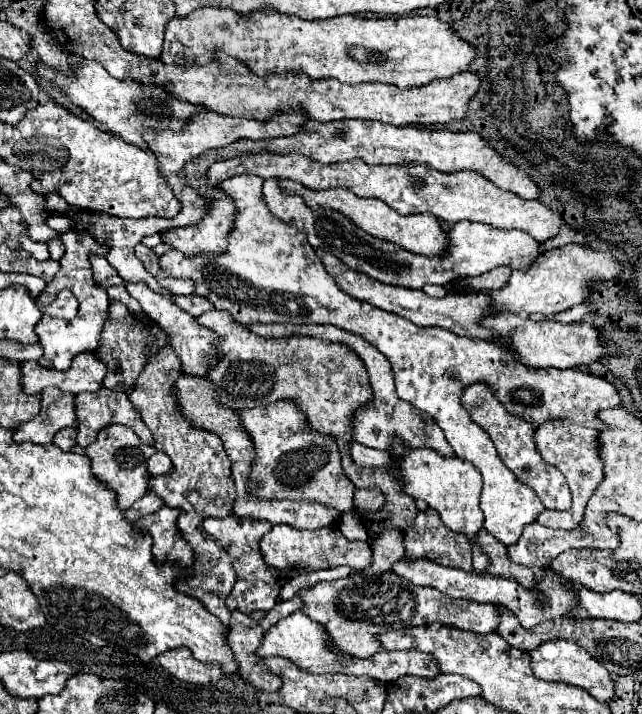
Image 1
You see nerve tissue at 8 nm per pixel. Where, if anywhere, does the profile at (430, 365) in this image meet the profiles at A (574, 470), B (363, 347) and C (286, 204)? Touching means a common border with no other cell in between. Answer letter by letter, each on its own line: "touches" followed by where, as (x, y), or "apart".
A: touches (571, 422)
B: touches (382, 355)
C: touches (286, 220)

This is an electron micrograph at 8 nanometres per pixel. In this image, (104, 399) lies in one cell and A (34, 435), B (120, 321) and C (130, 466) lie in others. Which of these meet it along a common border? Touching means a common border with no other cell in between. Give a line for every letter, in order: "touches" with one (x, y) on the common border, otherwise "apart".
A: touches (75, 412)
B: touches (113, 390)
C: touches (135, 434)

